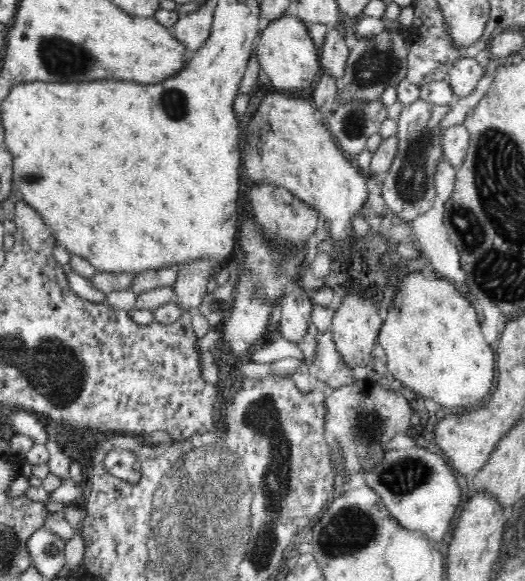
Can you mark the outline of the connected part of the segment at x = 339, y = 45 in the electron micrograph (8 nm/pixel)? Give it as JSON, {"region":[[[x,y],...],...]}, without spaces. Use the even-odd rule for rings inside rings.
{"region":[[[329,28],[322,43],[322,49],[319,50],[321,73],[326,73],[334,79],[342,78],[349,50],[350,46],[344,42],[342,33],[336,28]]]}

